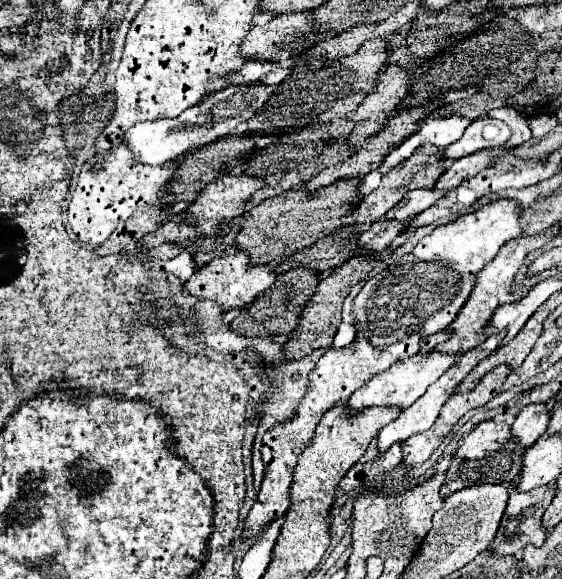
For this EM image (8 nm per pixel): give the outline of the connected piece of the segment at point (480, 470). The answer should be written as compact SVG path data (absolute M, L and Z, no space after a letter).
M484 421L476 429L472 429L464 441L460 443L452 465L446 473L446 481L440 489L440 495L450 497L458 489L470 487L470 485L482 485L482 483L502 483L506 487L512 487L516 477L520 475L522 461L524 461L524 447L512 437L510 425L504 421Z

